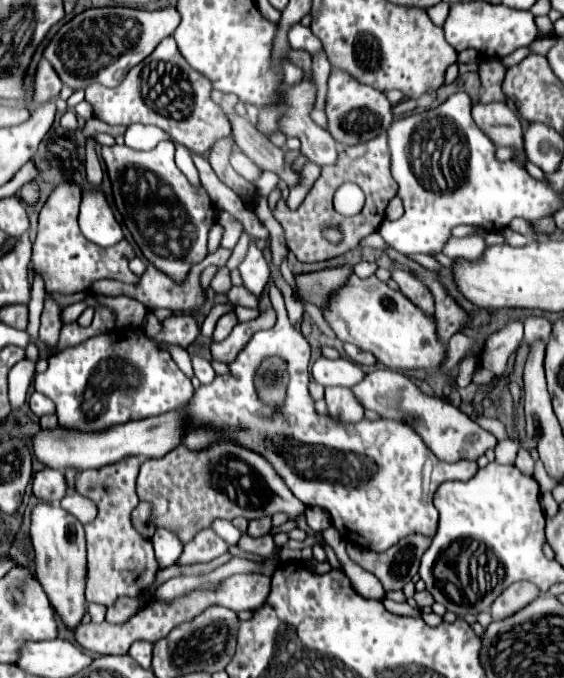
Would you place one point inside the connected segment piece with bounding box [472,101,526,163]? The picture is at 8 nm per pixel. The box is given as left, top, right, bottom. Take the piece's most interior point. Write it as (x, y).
(499, 120)

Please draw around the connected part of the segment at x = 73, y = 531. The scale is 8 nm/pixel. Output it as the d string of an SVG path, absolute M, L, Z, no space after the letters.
M38 501L30 513L30 535L36 551L36 573L38 581L48 595L50 603L54 605L56 613L62 621L74 629L84 613L84 583L86 583L86 543L84 543L84 529L82 523L64 511L58 503L44 503Z

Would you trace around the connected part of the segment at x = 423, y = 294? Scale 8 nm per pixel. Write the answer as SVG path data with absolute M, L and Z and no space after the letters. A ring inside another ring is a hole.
M392 269L392 279L400 285L400 291L412 299L412 303L416 303L424 313L432 315L434 313L434 299L432 299L432 293L428 291L428 287L418 279L414 277L412 273L404 271L404 269Z

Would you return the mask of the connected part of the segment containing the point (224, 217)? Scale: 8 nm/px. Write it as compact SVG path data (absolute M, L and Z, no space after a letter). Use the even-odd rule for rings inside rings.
M220 211L218 213L218 223L224 227L224 237L222 237L222 247L226 249L234 249L234 245L240 239L242 233L242 223L238 219L234 219L230 213Z

